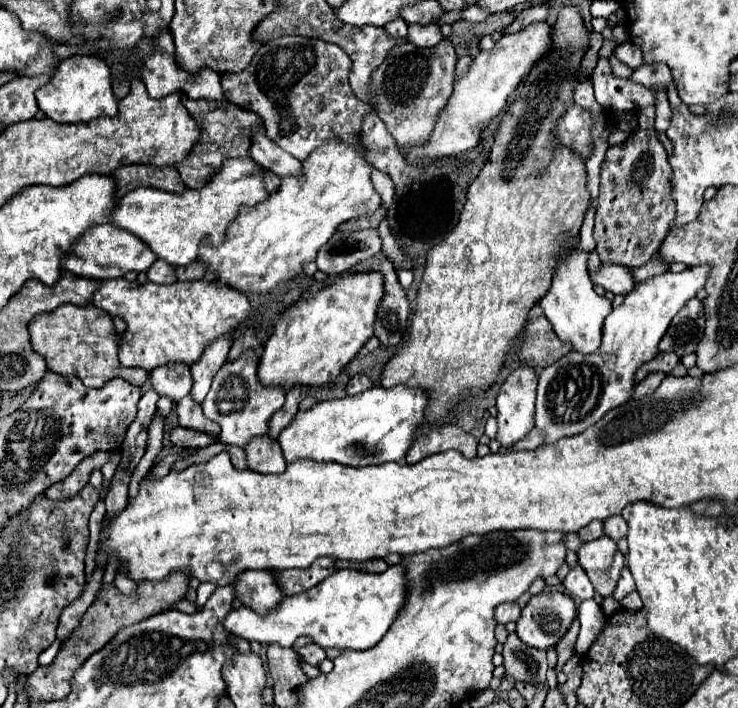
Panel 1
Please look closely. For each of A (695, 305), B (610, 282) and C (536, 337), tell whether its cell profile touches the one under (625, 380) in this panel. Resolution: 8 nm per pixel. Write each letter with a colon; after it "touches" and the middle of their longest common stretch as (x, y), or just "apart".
A: touches (671, 320)
B: touches (631, 290)
C: touches (555, 361)

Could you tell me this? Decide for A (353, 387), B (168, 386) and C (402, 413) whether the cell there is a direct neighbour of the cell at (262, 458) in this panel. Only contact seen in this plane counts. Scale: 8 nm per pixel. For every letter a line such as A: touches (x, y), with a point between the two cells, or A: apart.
A: apart
B: apart
C: touches (281, 451)

